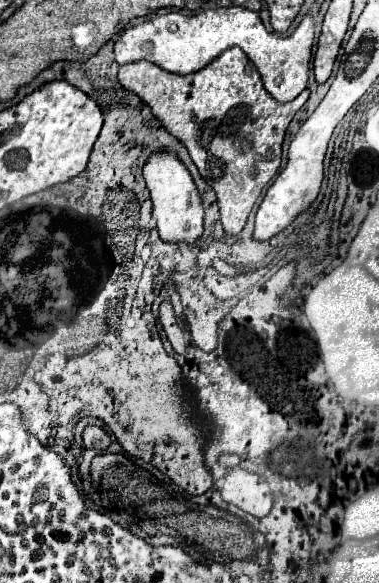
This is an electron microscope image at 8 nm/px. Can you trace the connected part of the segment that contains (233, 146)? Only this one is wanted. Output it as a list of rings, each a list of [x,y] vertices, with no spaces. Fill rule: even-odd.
[[[241,48],[225,50],[203,70],[187,76],[167,72],[147,60],[129,62],[119,68],[119,82],[149,104],[161,124],[185,144],[199,174],[217,194],[225,232],[237,236],[261,190],[279,170],[285,130],[307,102],[309,90],[287,104],[277,102],[263,88],[257,68]]]

